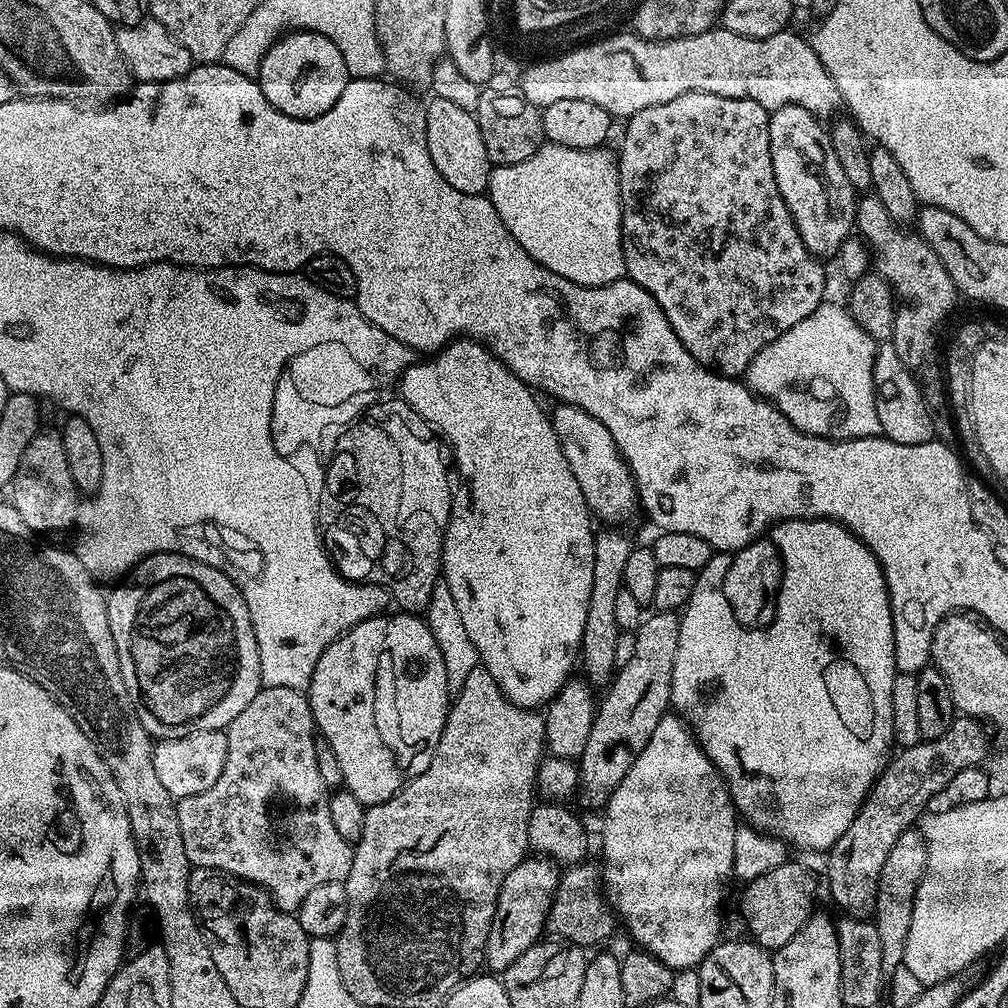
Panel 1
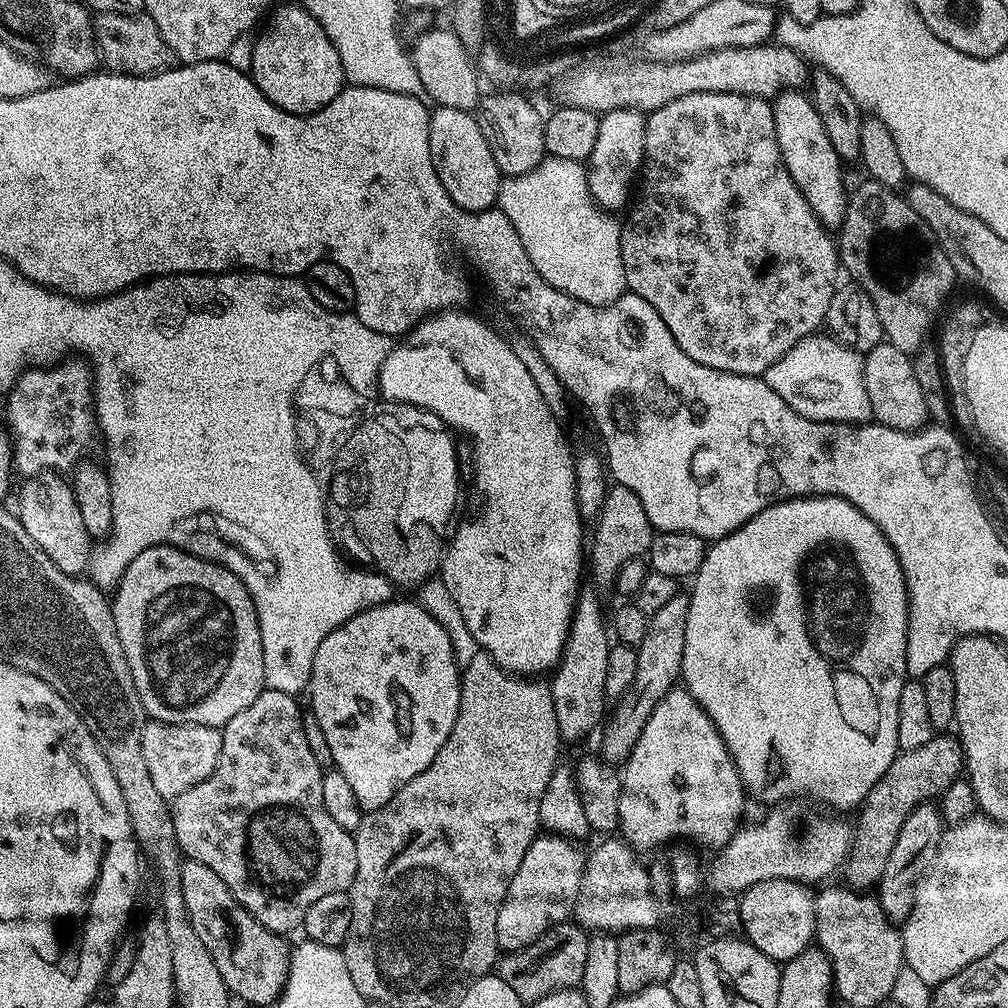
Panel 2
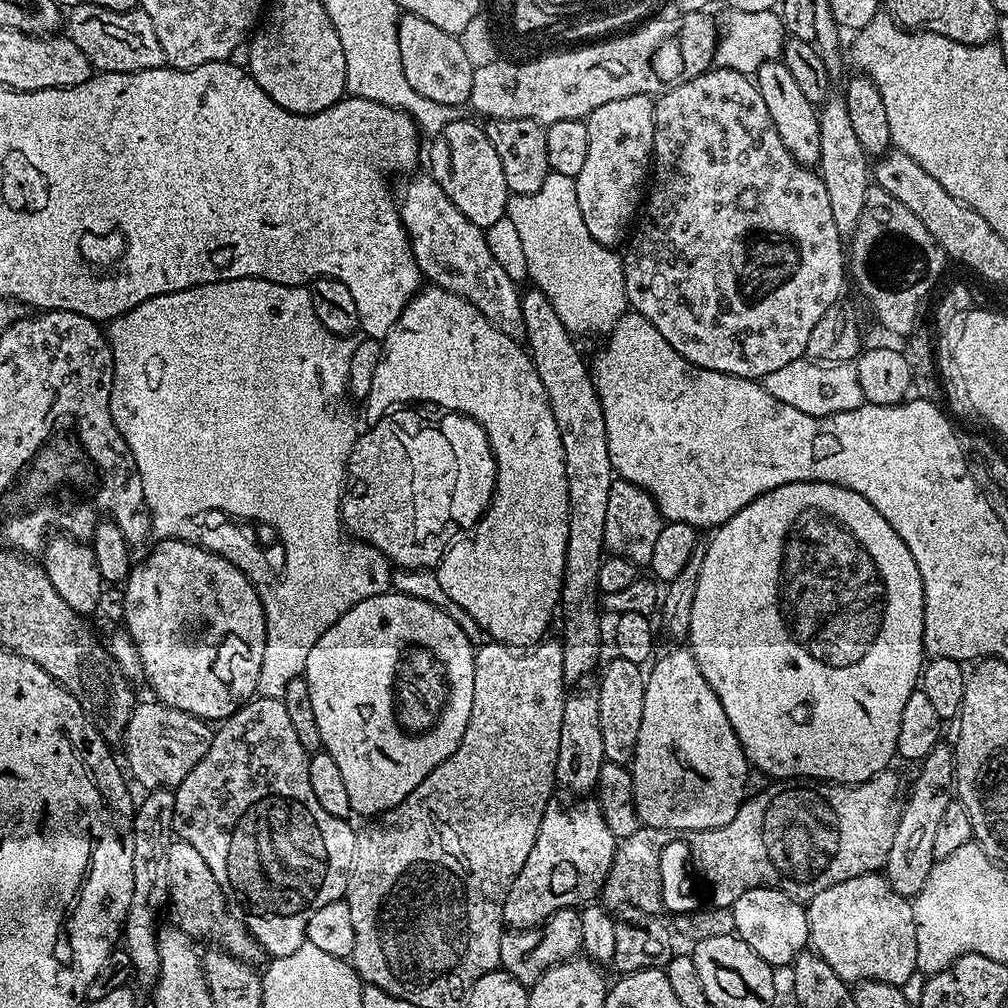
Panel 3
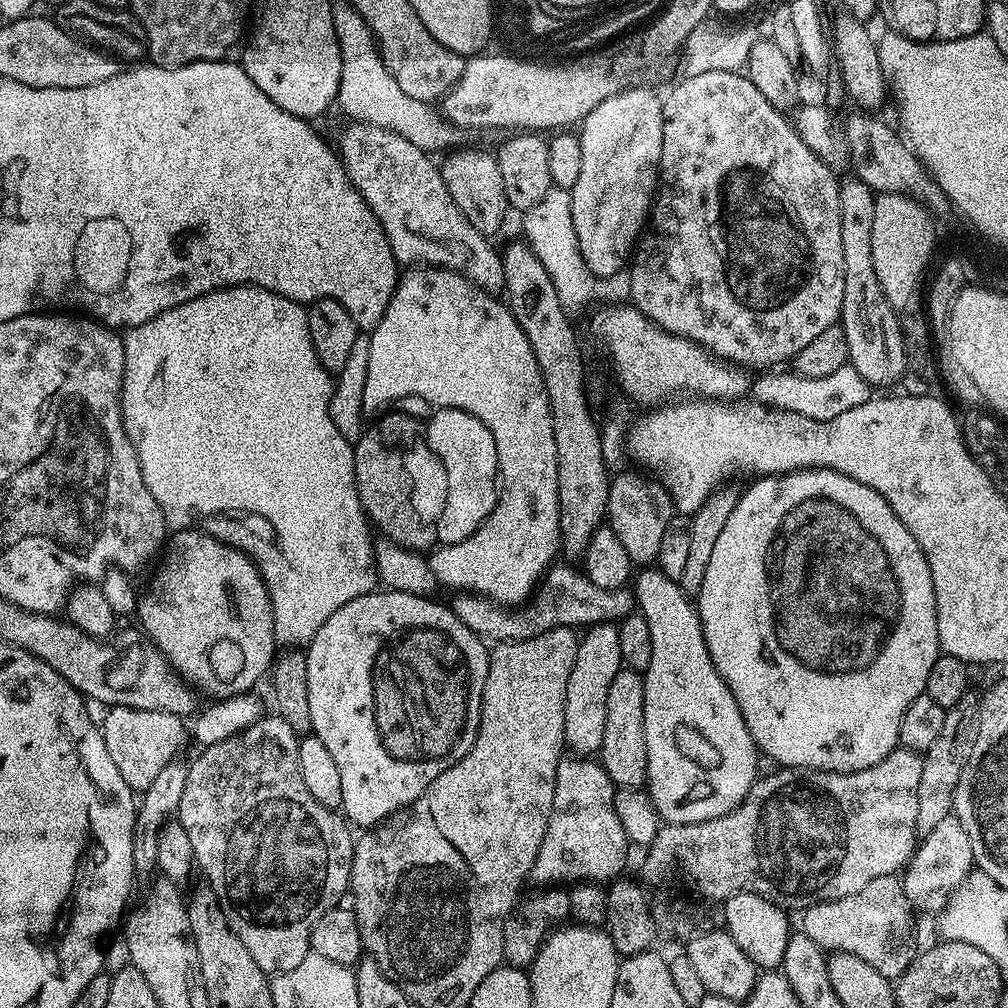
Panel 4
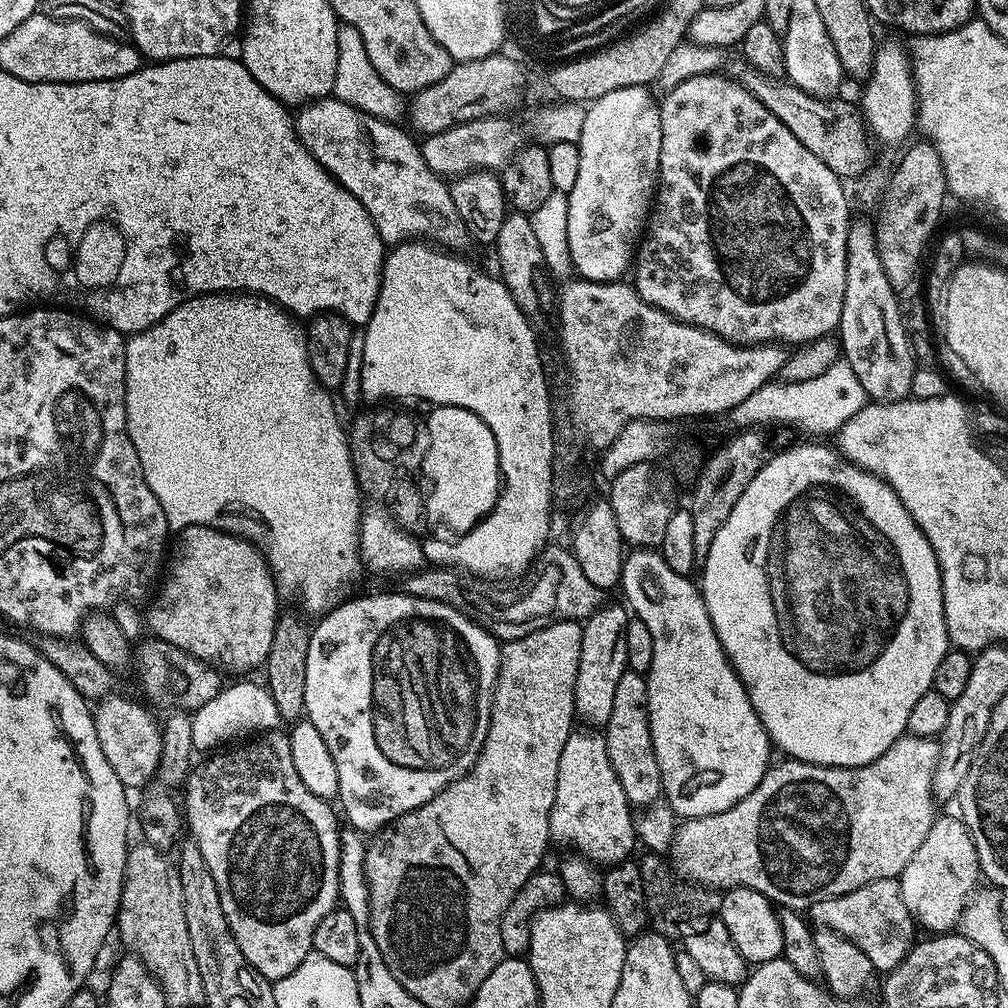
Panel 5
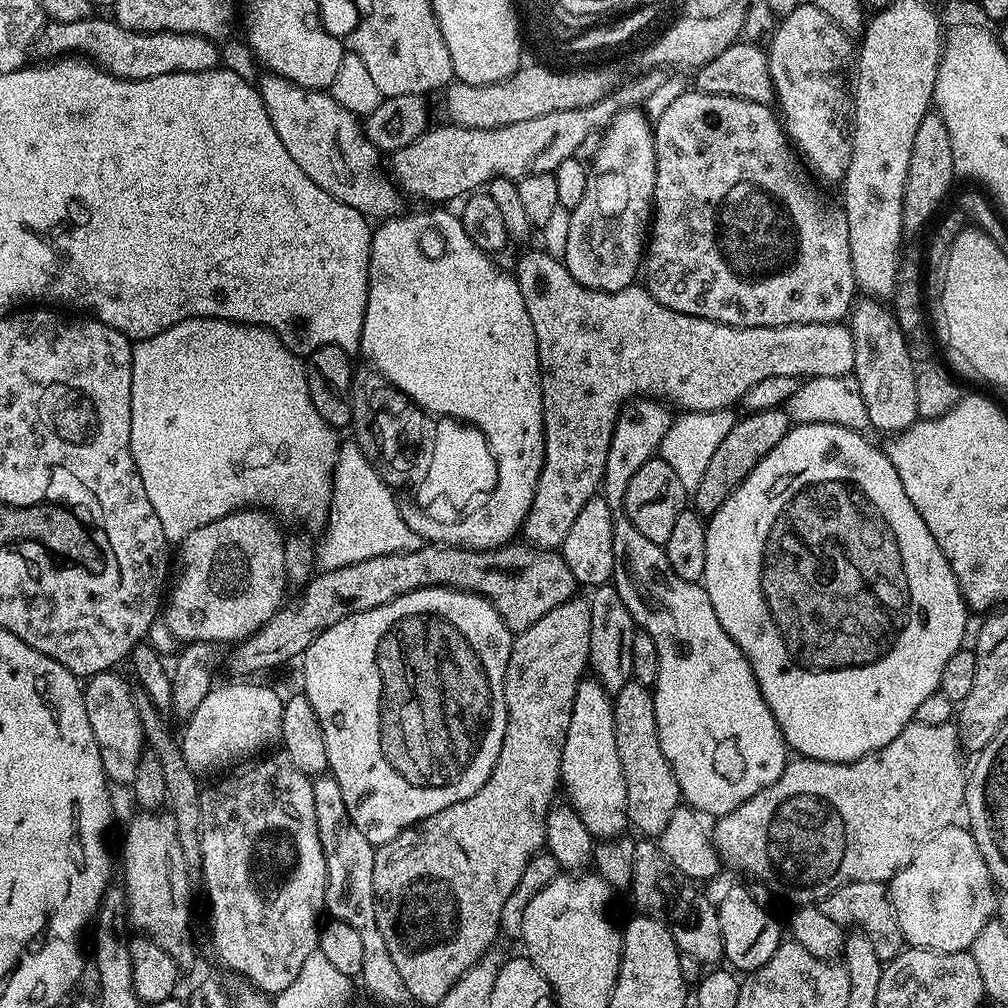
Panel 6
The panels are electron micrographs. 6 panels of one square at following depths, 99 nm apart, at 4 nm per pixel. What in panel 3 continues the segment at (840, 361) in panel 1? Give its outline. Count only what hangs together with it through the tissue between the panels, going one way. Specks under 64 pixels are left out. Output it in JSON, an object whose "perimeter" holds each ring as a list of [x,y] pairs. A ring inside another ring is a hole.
{"perimeter":[[[801,358],[763,377],[762,383],[765,390],[778,398],[778,402],[786,402],[786,406],[794,406],[794,410],[802,410],[815,417],[854,410],[865,403],[858,374],[851,363],[825,364]]]}

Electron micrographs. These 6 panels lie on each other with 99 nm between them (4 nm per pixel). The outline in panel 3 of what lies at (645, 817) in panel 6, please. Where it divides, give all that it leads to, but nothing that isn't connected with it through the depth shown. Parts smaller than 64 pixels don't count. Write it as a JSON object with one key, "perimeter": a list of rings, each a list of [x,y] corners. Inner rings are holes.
{"perimeter":[[[613,655],[611,659],[608,665],[603,665],[605,668],[600,676],[600,688],[595,689],[598,698],[598,722],[602,730],[602,750],[607,763],[627,765],[636,753],[638,729],[642,726],[646,672],[641,665],[626,662],[626,658],[621,656]]]}

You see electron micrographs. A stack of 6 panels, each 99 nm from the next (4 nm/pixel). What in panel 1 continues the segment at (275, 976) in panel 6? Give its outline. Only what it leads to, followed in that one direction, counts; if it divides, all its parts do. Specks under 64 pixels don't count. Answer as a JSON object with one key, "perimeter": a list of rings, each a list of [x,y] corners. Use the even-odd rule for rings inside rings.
{"perimeter":[[[261,687],[259,694],[234,718],[234,722],[228,725],[228,745],[226,746],[226,766],[222,766],[222,774],[210,790],[202,790],[202,794],[190,794],[190,798],[176,800],[178,810],[178,830],[182,830],[182,846],[186,846],[186,858],[193,868],[213,868],[219,872],[228,872],[240,880],[247,880],[249,884],[256,884],[263,888],[272,897],[276,907],[283,912],[295,913],[300,907],[302,898],[310,894],[318,886],[326,882],[343,882],[347,880],[352,865],[353,845],[334,827],[330,818],[330,802],[328,801],[330,789],[326,782],[322,782],[322,774],[318,770],[318,754],[314,750],[314,742],[318,735],[318,729],[312,711],[308,705],[307,695],[298,688],[265,688]]]}

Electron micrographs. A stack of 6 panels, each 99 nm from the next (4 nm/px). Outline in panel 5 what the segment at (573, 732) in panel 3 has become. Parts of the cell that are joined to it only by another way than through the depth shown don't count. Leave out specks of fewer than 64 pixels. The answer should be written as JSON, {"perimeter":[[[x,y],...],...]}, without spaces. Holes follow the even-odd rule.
{"perimeter":[[[601,603],[582,624],[582,654],[578,658],[574,698],[577,717],[588,726],[607,725],[610,709],[614,706],[614,690],[618,687],[618,678],[622,678],[622,674],[628,671],[626,626],[630,612],[623,603],[620,604]]]}

